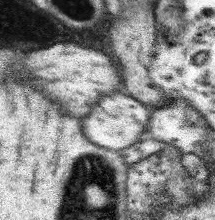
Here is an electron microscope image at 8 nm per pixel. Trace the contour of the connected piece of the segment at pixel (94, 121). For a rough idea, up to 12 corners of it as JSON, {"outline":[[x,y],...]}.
{"outline":[[103,95],[83,118],[87,137],[121,151],[139,141],[151,112],[133,96]]}

